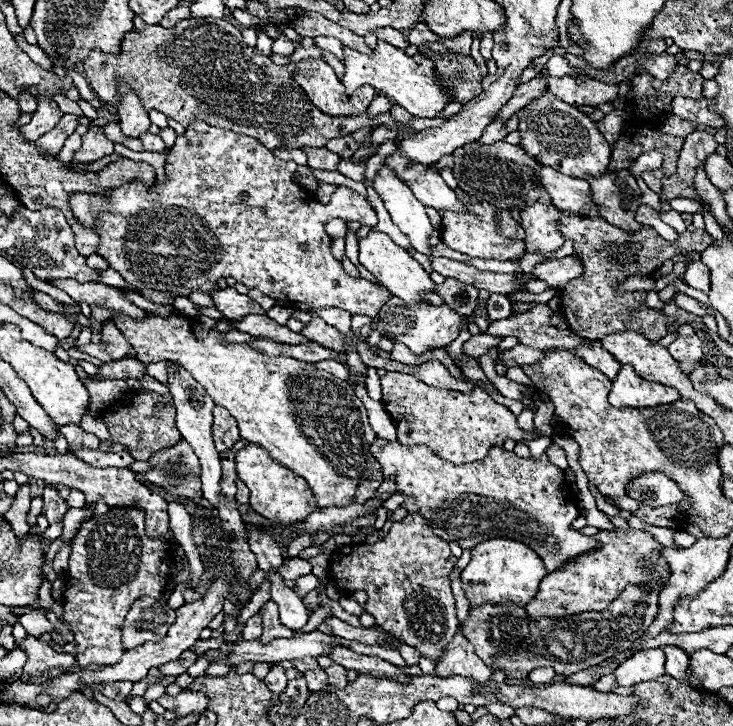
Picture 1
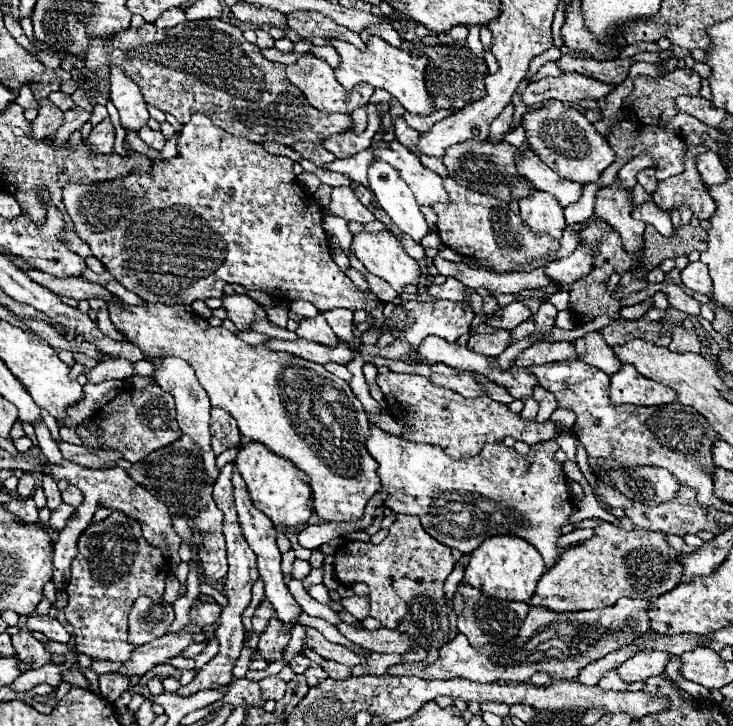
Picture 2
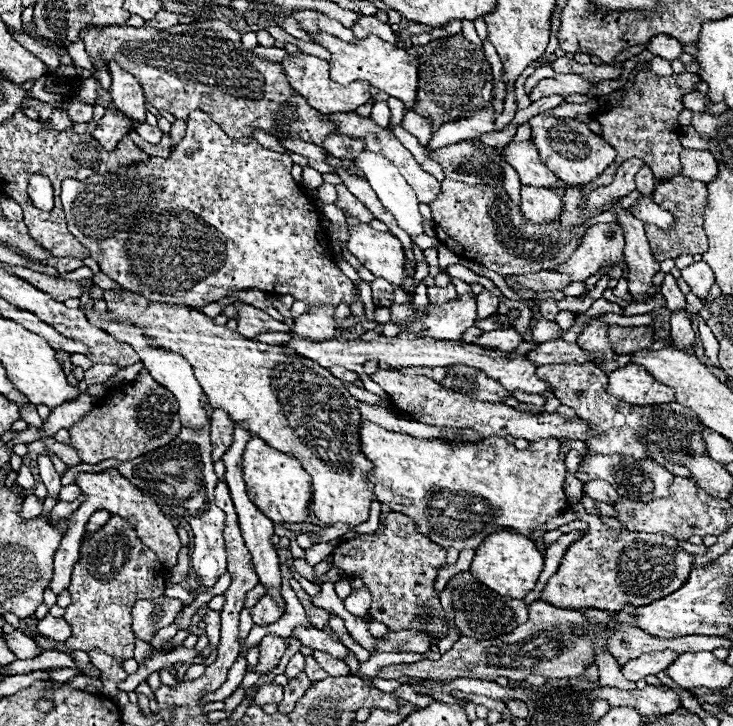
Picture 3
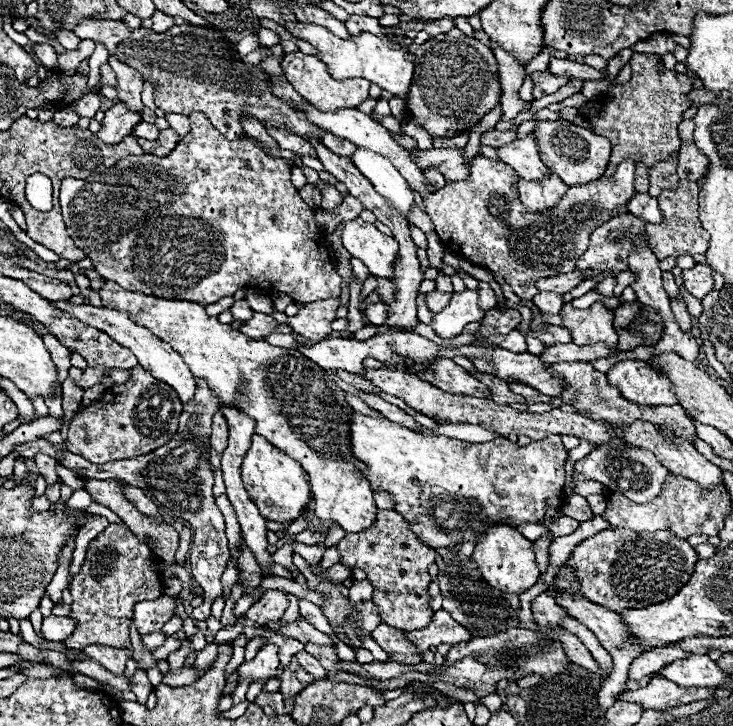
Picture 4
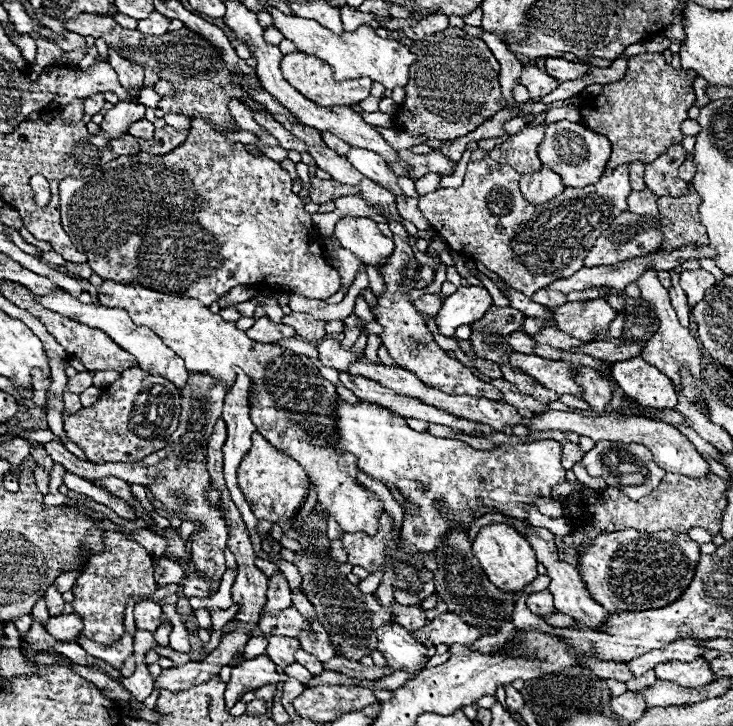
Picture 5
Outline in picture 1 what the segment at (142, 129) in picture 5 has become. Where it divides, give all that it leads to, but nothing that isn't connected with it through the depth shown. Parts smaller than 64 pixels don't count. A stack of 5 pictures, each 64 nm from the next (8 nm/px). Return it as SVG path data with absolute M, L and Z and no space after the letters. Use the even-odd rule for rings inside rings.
M144 132L144 136L140 136L140 140L142 140L142 144L144 144L144 148L146 150L150 150L150 152L164 152L164 142L162 142L162 138L158 136L158 134L150 134L150 132Z

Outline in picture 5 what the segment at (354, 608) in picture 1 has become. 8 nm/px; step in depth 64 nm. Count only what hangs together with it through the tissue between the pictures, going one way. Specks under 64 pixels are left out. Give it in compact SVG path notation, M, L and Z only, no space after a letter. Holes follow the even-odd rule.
M378 568L374 574L370 574L366 580L362 580L358 588L360 588L364 594L376 592L376 588L378 588L378 584L380 584L380 578L382 578L382 574L384 574L384 568Z

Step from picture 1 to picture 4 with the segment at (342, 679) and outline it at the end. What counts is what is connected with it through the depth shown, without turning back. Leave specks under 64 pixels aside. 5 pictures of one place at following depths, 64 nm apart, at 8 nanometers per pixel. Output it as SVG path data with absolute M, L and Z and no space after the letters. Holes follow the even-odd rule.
M304 644L304 650L310 652L312 656L316 656L320 660L320 664L326 668L326 670L332 670L332 672L338 672L336 668L336 652L332 646L316 646L316 644Z

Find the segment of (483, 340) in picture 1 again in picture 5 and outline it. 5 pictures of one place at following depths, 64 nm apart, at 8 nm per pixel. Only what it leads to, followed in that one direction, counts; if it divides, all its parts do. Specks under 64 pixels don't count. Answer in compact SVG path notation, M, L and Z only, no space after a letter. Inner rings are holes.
M512 332L512 336L508 336L508 342L510 346L520 352L520 354L534 354L534 346L536 346L536 340L532 340L528 334L524 332Z

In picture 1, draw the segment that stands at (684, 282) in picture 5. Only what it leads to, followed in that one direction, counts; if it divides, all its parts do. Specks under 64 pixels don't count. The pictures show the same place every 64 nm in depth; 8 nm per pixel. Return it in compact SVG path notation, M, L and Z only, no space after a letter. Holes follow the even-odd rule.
M694 260L688 264L688 268L684 272L684 282L696 290L708 292L710 290L710 272L700 260Z

